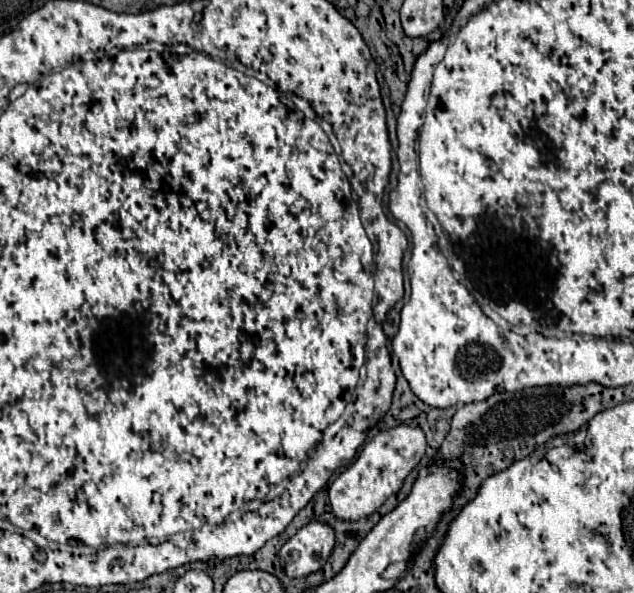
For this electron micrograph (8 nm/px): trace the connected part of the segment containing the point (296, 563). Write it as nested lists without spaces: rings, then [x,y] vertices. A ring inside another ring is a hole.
[[[311,521],[299,529],[279,551],[279,563],[287,577],[305,577],[319,571],[335,545],[335,533],[329,525]]]

